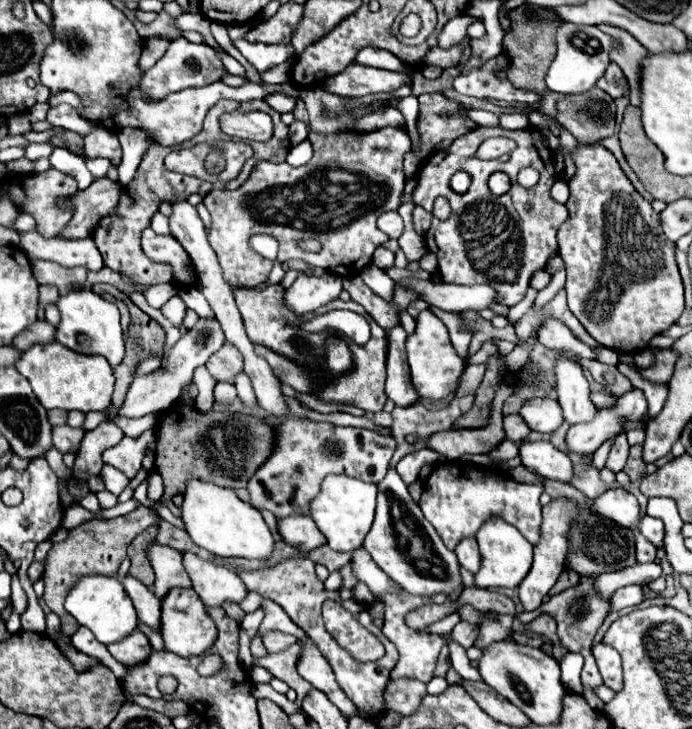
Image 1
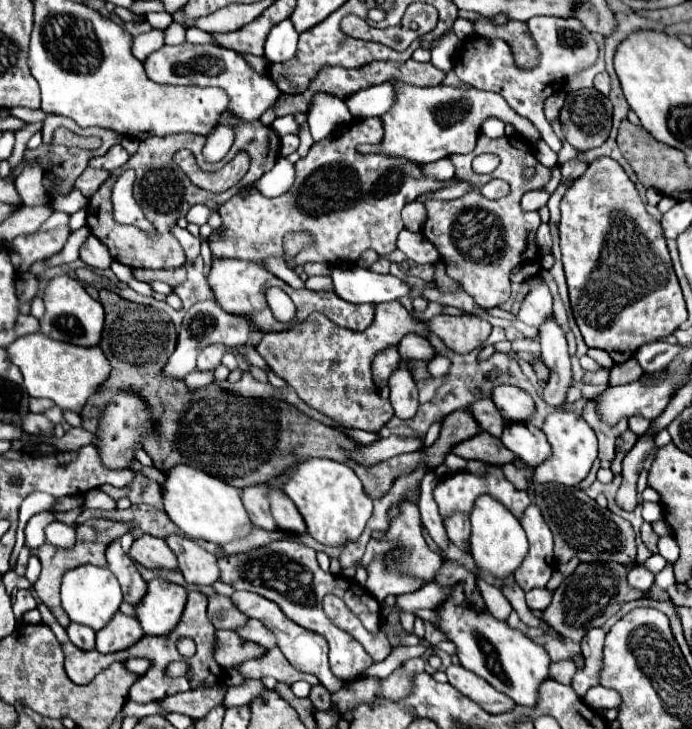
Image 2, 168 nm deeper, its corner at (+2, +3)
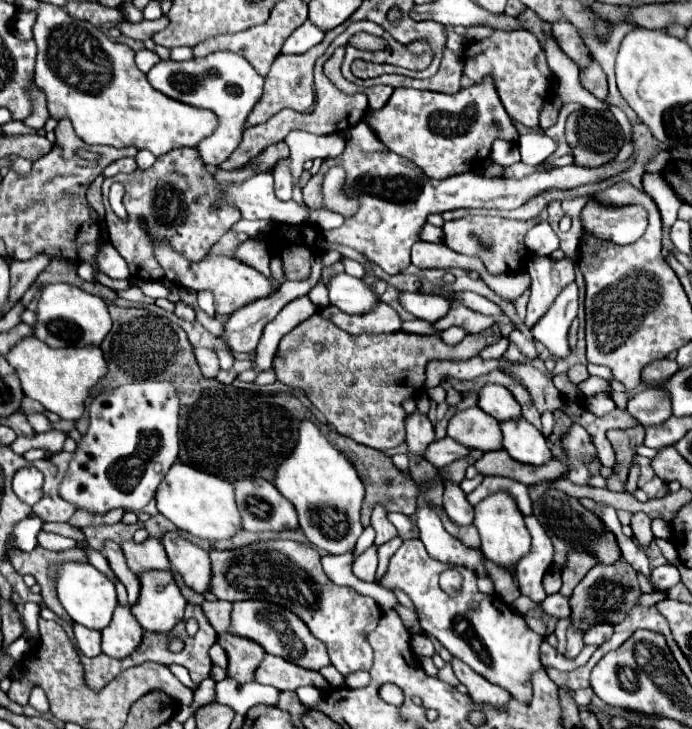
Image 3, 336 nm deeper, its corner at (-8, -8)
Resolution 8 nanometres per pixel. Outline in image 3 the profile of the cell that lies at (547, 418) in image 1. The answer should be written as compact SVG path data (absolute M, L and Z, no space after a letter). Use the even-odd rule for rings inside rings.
M487 384L485 388L481 388L477 406L499 422L521 418L519 404L515 404L515 398L511 396L511 392L507 392L507 388L501 384Z

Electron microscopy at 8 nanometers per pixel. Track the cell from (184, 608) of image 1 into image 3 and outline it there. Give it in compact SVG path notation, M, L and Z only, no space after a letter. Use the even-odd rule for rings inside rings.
M147 570L139 574L141 592L131 606L143 630L169 632L183 618L185 600L169 570Z

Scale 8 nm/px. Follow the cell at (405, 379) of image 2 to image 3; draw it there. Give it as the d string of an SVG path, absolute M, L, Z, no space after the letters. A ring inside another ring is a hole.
M415 410L407 422L407 452L413 454L417 460L425 460L425 450L431 442L435 442L435 430L427 416Z

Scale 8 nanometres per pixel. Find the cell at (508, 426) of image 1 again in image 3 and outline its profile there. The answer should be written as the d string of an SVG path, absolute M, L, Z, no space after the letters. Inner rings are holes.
M477 406L457 412L449 420L447 436L461 440L461 444L465 444L467 448L479 448L483 452L503 448L499 422L495 418L487 416Z

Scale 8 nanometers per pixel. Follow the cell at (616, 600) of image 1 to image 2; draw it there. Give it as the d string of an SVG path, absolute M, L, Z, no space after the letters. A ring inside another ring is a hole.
M631 569L629 573L627 573L627 581L629 581L629 585L633 587L633 589L637 589L637 591L643 591L643 593L647 593L649 591L649 587L653 585L653 573L649 573L647 569Z

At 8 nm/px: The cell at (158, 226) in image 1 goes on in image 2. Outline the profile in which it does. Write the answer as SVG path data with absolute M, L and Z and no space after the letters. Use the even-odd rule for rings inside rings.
M173 225L171 229L173 229L173 231L171 231L173 237L175 237L177 241L181 241L181 247L183 247L183 251L185 251L187 263L193 265L195 259L199 257L199 245L201 245L201 239L203 239L203 237L195 237L195 235L191 235L187 229L181 229L179 225Z

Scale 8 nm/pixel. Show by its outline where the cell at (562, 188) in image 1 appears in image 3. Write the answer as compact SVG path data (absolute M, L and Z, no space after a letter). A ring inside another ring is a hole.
M539 222L537 226L533 226L527 236L525 236L525 246L529 252L533 254L543 254L549 256L551 252L555 252L559 248L559 238L553 232L553 228L549 226L549 222Z

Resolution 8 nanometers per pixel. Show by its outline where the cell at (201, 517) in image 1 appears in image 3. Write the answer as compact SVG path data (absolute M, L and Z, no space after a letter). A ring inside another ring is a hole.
M175 462L163 476L155 494L155 502L157 510L165 518L169 518L179 530L185 530L205 540L231 538L237 530L241 530L239 510L233 496L233 484L181 462Z

